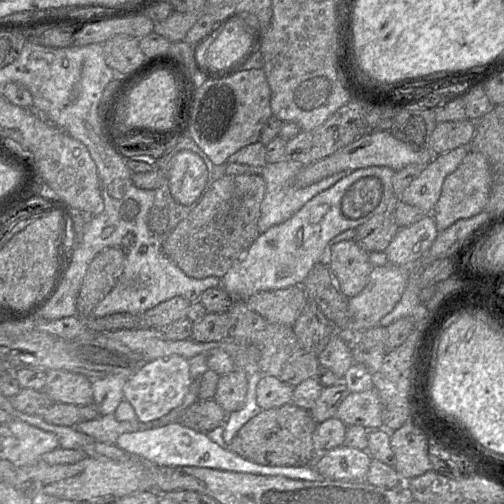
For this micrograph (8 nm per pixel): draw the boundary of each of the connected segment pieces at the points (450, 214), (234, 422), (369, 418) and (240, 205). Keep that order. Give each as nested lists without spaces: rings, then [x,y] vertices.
[[[469,151],[458,168],[445,178],[439,200],[431,213],[438,232],[446,230],[461,219],[481,213],[488,202],[491,187],[492,169],[487,158],[482,153]]]
[[[261,373],[248,374],[248,390],[244,406],[229,415],[223,422],[223,438],[229,447],[235,434],[253,417],[258,415],[262,408],[257,404],[257,385],[262,377]]]
[[[375,389],[351,392],[338,407],[335,417],[347,427],[360,425],[369,431],[383,428],[381,404]]]
[[[259,174],[224,175],[215,180],[199,204],[163,239],[163,253],[187,276],[223,278],[258,237],[266,184]]]

